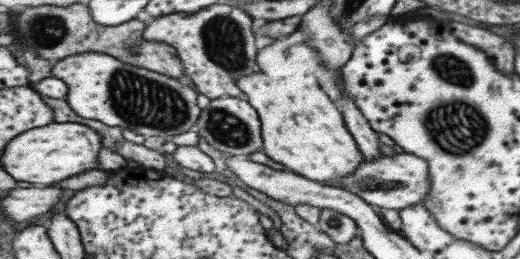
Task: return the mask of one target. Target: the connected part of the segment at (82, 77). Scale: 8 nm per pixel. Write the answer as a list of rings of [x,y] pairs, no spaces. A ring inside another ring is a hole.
[[[72,54],[55,61],[51,70],[53,78],[65,82],[65,97],[71,110],[81,118],[98,120],[105,126],[118,126],[144,137],[169,139],[194,129],[199,116],[198,92],[190,83],[182,84],[177,78],[126,65],[108,54]]]

